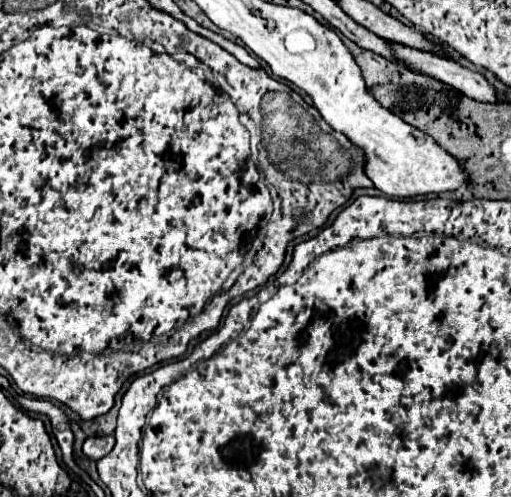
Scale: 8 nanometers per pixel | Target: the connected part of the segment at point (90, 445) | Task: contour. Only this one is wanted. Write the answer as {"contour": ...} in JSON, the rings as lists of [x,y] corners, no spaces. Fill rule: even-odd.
{"contour":[[[108,435],[108,437],[88,437],[82,445],[82,451],[86,457],[90,459],[102,459],[104,455],[108,455],[114,447],[114,437]]]}

